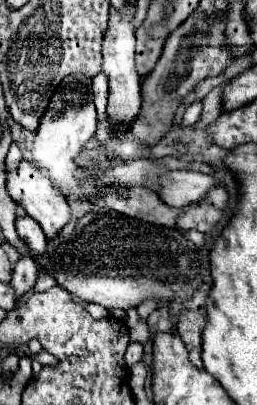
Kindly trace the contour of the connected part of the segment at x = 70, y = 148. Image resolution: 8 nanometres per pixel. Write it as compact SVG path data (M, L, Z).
M81 73L69 75L61 81L59 89L55 91L49 109L41 117L39 131L35 133L35 141L31 145L31 153L35 159L35 167L39 167L47 177L53 181L53 185L67 195L73 201L89 201L87 193L91 191L89 185L79 185L77 179L73 177L77 163L73 161L75 155L79 155L79 139L91 139L97 121L95 121L95 105L93 105L93 89L91 89L93 79L85 77Z

